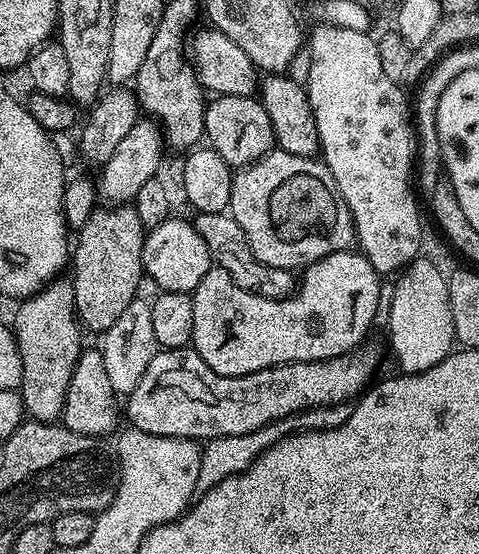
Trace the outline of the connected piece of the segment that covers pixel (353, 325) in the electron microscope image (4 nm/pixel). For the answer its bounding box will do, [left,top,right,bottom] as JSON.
[191,251,382,375]

